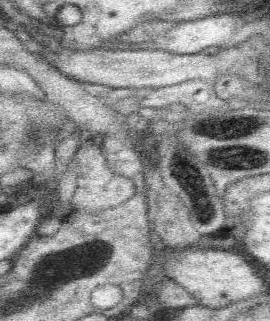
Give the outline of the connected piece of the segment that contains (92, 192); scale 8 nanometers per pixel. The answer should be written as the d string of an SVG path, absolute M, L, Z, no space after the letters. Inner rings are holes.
M92 141L85 144L78 149L73 159L78 161L75 177L77 188L71 198L73 211L95 212L105 210L124 203L135 194L134 182L129 178L116 175L108 169L106 156L100 145L94 145Z

